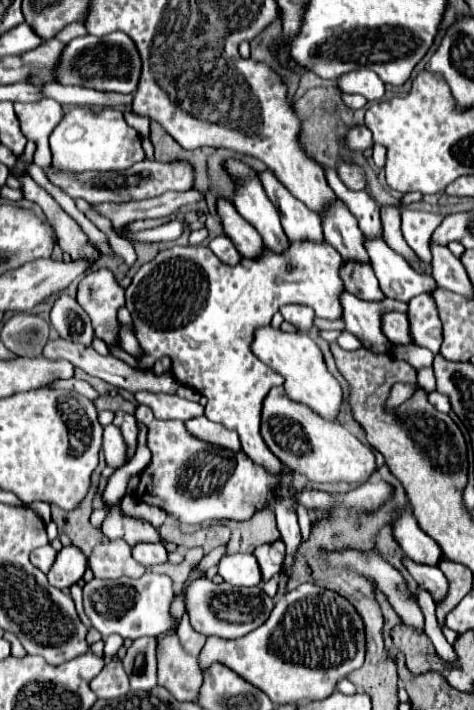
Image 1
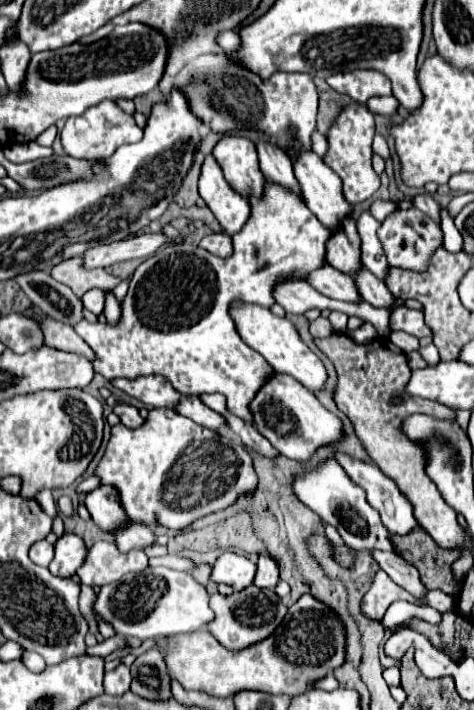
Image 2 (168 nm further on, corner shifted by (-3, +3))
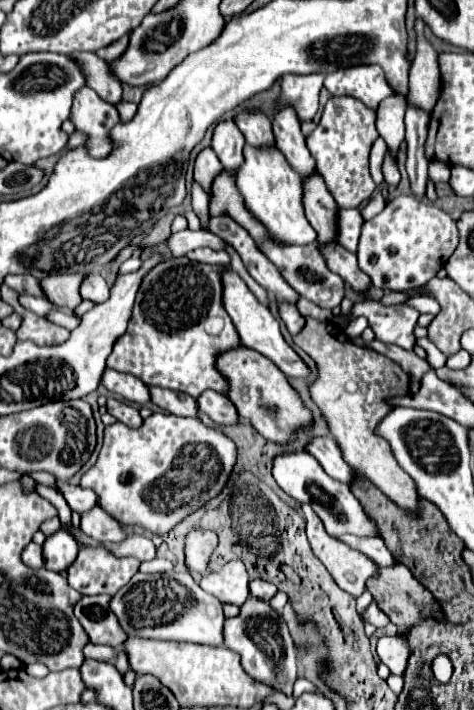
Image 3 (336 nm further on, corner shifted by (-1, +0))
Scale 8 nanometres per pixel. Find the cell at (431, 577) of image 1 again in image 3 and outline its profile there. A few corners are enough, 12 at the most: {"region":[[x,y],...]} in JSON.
{"region":[[307,451],[277,455],[273,477],[309,503],[331,537],[377,535],[347,485]]}

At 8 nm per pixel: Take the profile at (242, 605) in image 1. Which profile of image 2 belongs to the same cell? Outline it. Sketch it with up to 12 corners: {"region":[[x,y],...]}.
{"region":[[253,584],[211,594],[207,630],[229,650],[267,638],[287,612]]}

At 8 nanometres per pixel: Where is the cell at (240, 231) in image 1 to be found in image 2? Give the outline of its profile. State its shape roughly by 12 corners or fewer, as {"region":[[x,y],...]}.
{"region":[[213,156],[199,194],[229,236],[245,226],[249,202],[225,182]]}

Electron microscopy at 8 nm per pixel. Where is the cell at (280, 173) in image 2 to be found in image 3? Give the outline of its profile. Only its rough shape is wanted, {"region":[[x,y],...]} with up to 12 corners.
{"region":[[239,111],[235,123],[249,145],[275,141],[263,111]]}

